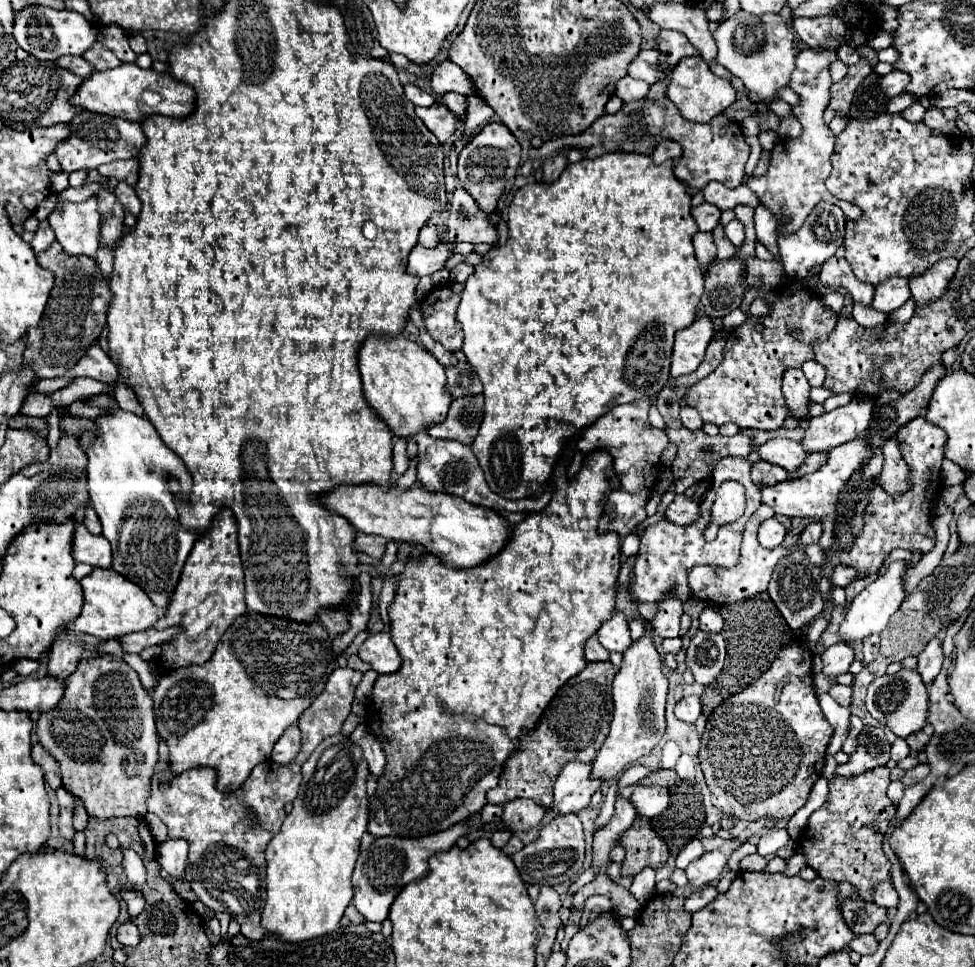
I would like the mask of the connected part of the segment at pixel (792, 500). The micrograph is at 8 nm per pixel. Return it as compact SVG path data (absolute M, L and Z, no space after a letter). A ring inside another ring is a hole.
M860 434L858 438L854 438L848 444L840 444L832 450L828 450L828 462L818 468L814 474L806 474L802 478L788 478L786 482L778 482L774 486L764 486L762 492L762 504L768 504L770 508L774 508L776 514L794 518L794 516L802 516L802 518L820 518L824 524L824 536L820 540L820 548L826 556L826 570L824 576L830 580L832 570L834 570L834 562L828 560L828 548L832 546L832 536L834 536L834 518L836 518L836 502L838 502L838 494L842 490L842 486L846 484L846 480L852 476L852 472L856 468L860 468L858 464L862 464L862 460L866 460L870 452L868 440L864 434Z

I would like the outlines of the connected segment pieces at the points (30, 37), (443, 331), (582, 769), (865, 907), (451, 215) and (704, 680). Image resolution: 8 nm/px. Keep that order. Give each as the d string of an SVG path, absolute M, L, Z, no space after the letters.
M26 6L14 16L14 38L22 50L38 60L56 60L58 56L82 56L96 42L96 26L72 10L54 10L48 6Z
M446 282L434 286L422 300L420 312L424 316L424 328L430 336L450 352L462 348L464 332L462 326L456 322L456 308L460 304L464 284L460 282Z
M568 762L556 782L554 782L554 806L552 810L560 814L576 814L590 804L590 798L600 790L602 780L592 778L592 764Z
M840 884L840 908L844 914L846 924L854 934L866 934L874 932L874 928L888 920L886 908L876 906L874 902L862 902L858 900L858 892L850 884Z
M456 186L448 210L444 214L444 224L448 226L448 234L442 242L472 242L472 244L494 244L498 240L498 232L490 222L488 214L484 214L476 200L470 194Z
M702 632L690 640L686 650L686 666L692 670L694 680L702 686L708 686L726 664L726 642L718 632Z

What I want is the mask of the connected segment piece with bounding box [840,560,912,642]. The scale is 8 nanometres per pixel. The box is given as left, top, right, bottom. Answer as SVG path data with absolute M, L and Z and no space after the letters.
M898 560L898 562L892 562L888 566L888 570L884 574L880 574L872 584L868 584L850 604L850 610L844 618L844 622L840 624L840 636L844 642L854 642L854 640L864 640L866 636L870 634L880 634L890 616L900 608L900 604L904 602L906 598L906 590L904 590L904 576L906 576L906 570L912 566L910 560Z

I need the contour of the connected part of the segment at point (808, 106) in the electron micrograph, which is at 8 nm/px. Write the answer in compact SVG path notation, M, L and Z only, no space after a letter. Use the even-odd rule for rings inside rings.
M816 46L816 48L806 48L806 50L798 52L796 70L790 76L788 86L800 98L800 102L796 106L792 106L792 114L802 124L802 134L798 138L780 140L772 150L768 172L762 178L748 180L748 186L758 194L760 202L764 206L768 206L778 216L778 232L796 232L800 228L802 220L810 214L812 206L816 206L822 200L830 200L836 206L840 206L848 220L854 220L860 216L860 210L854 204L834 198L824 186L824 180L830 176L830 168L832 168L830 156L832 156L832 148L834 148L834 140L836 140L836 136L832 134L832 130L828 128L828 124L822 118L822 114L830 102L830 86L832 86L830 64L834 60L838 60L836 48Z

